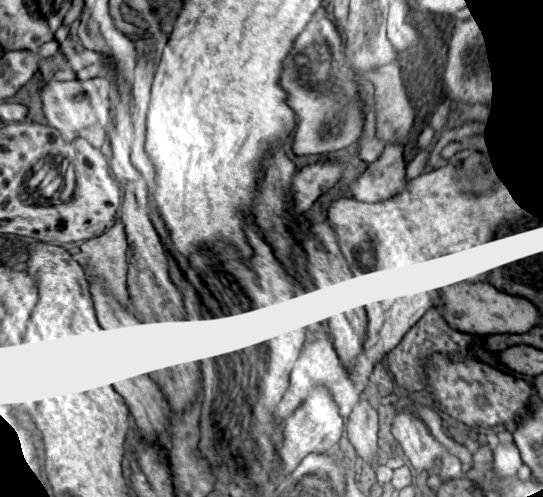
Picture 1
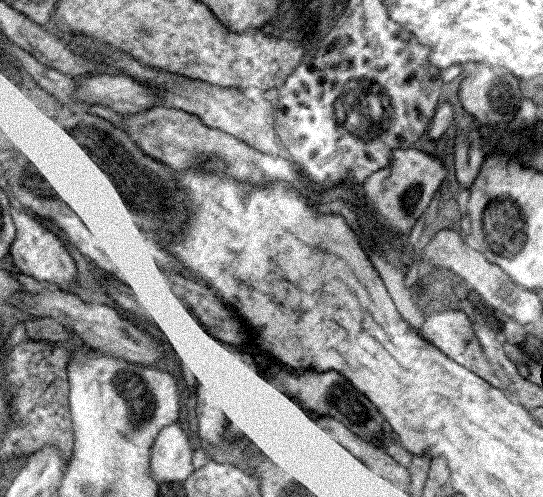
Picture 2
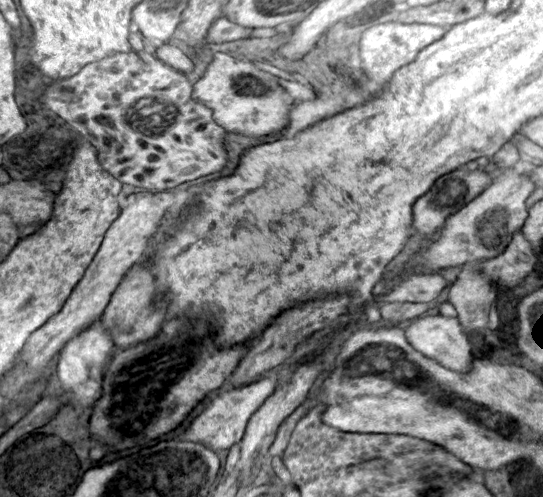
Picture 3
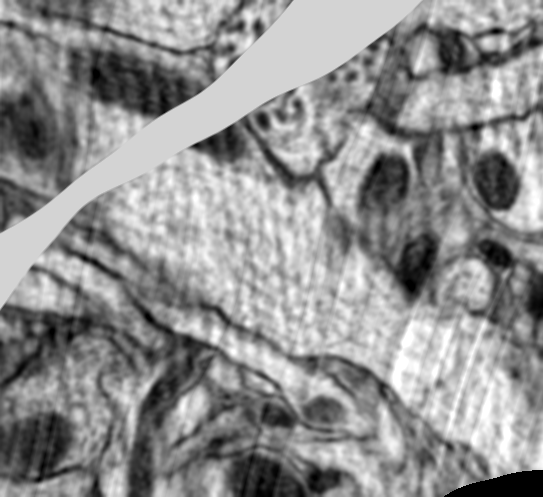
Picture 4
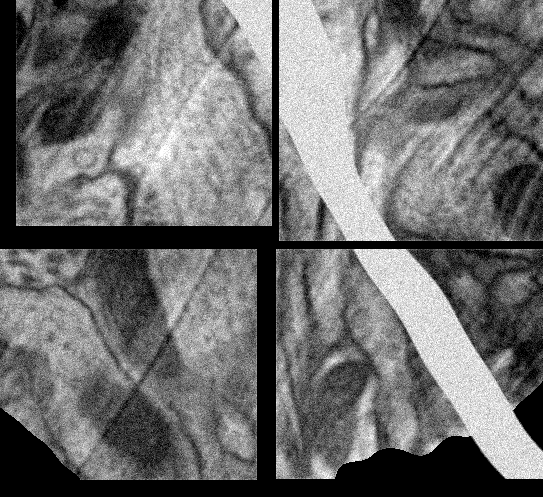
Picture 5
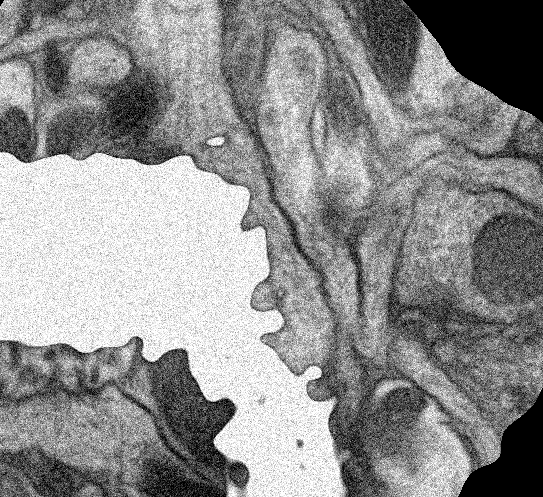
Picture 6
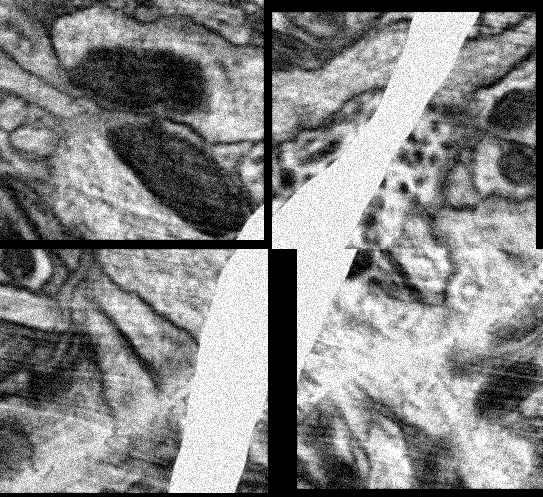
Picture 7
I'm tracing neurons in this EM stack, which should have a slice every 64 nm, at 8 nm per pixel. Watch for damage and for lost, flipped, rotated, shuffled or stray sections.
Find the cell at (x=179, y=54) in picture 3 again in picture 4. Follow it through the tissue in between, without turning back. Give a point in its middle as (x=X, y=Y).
(x=397, y=86)

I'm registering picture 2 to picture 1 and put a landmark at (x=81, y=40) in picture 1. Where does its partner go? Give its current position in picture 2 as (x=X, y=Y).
(x=448, y=230)

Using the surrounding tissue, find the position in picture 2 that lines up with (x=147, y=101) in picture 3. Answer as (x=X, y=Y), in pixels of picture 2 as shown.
(x=379, y=100)

